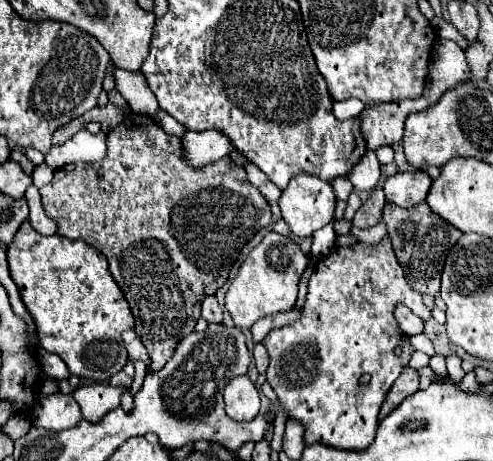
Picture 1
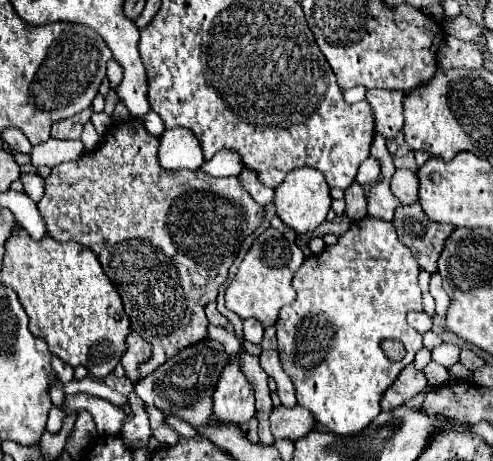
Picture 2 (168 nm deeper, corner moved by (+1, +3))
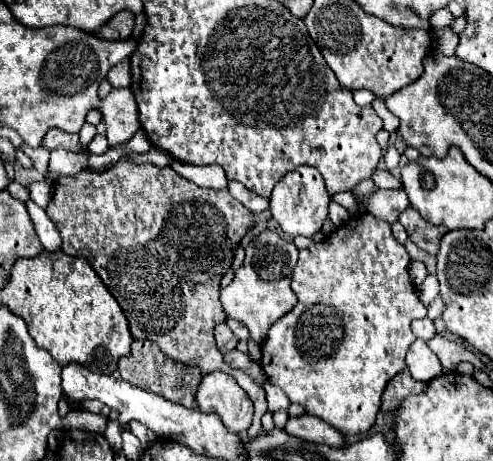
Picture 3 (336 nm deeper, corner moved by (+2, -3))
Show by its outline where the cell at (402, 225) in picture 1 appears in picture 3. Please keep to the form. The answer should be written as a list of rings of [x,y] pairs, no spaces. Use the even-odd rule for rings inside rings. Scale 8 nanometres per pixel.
[[[407,208],[399,216],[399,222],[403,224],[403,228],[405,228],[405,232],[413,244],[417,244],[423,252],[427,252],[431,256],[437,254],[439,242],[445,234],[445,228],[437,228],[437,226],[425,222],[415,208]]]

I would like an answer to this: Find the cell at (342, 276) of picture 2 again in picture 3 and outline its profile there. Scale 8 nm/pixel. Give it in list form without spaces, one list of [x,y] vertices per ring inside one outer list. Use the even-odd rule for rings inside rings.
[[[369,212],[351,218],[347,224],[343,224],[341,228],[337,228],[331,236],[327,236],[323,242],[319,242],[319,244],[315,244],[311,248],[299,250],[299,260],[297,260],[297,266],[293,268],[293,278],[291,278],[291,290],[297,294],[299,302],[297,302],[297,306],[291,312],[287,312],[283,318],[279,318],[269,328],[267,340],[261,346],[261,352],[263,352],[261,366],[263,366],[269,382],[277,384],[287,394],[287,398],[291,402],[301,404],[307,414],[319,416],[321,420],[325,420],[327,424],[331,424],[335,430],[339,430],[345,436],[365,434],[375,424],[375,416],[377,416],[379,406],[381,406],[381,394],[383,394],[387,382],[405,368],[405,354],[407,354],[409,346],[415,340],[415,334],[411,332],[409,324],[415,318],[425,318],[427,316],[427,308],[421,304],[421,300],[417,296],[417,288],[413,286],[413,282],[409,278],[409,264],[411,264],[409,252],[405,250],[403,244],[399,244],[391,236],[391,226],[387,222],[381,222],[381,220],[373,218]]]

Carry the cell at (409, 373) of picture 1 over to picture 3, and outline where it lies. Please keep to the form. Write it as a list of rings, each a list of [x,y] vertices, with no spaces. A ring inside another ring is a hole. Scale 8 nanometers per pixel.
[[[401,370],[391,382],[389,386],[385,388],[383,392],[383,402],[381,402],[381,410],[383,412],[395,412],[403,400],[411,394],[421,394],[427,390],[427,384],[425,382],[417,382],[413,380],[413,376],[409,374],[409,370]]]

